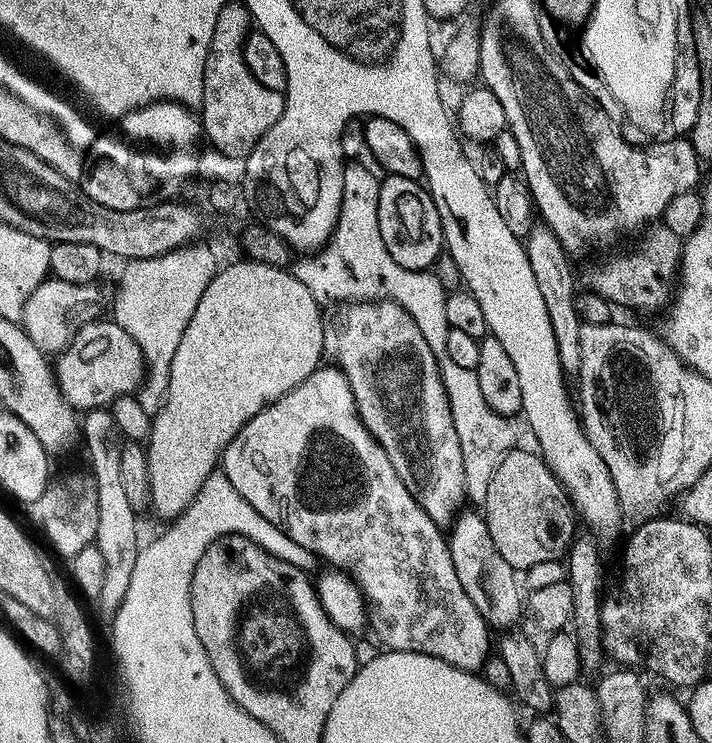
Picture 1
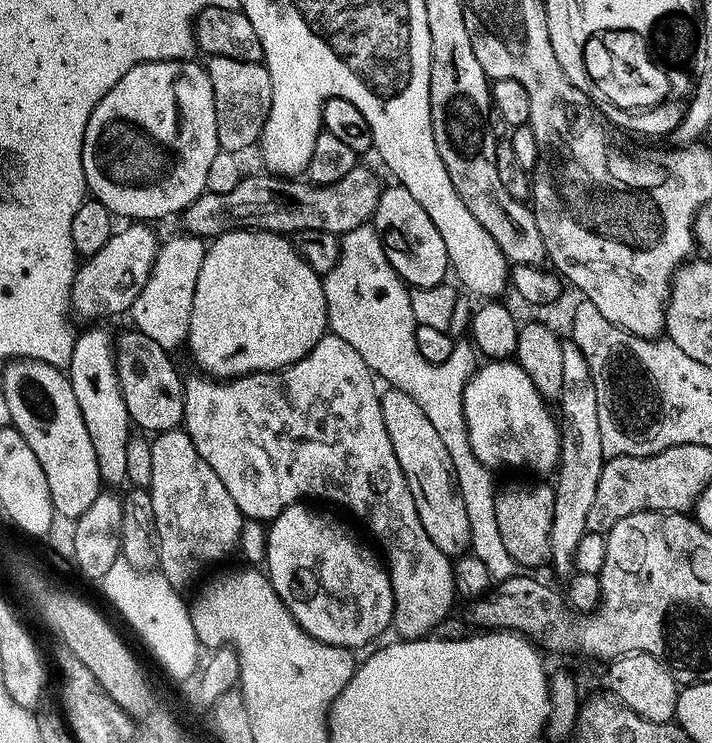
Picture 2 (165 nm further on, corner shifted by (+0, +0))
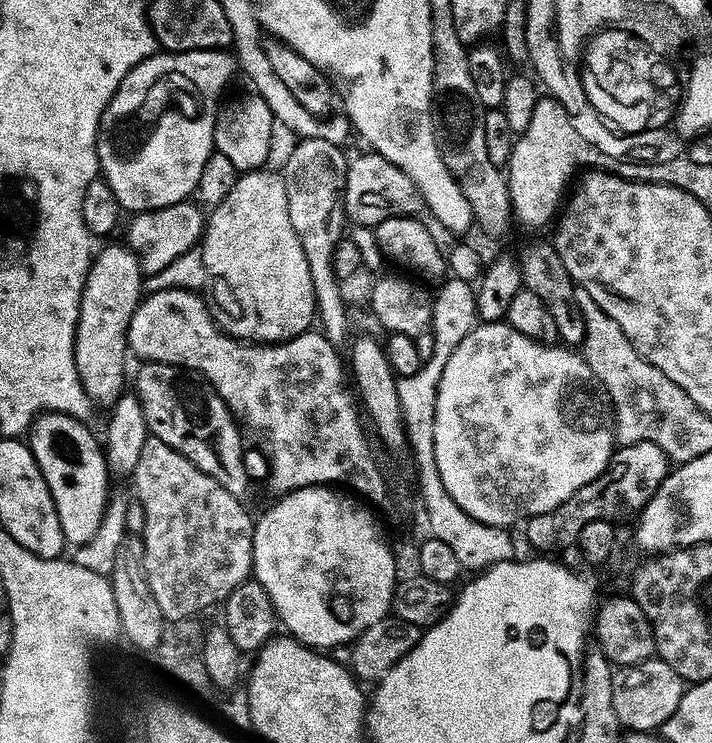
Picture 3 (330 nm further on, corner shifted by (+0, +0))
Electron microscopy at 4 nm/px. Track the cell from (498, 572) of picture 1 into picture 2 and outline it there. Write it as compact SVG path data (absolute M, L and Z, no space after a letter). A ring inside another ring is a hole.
M389 387L380 392L380 409L386 422L386 434L390 434L390 446L394 446L394 458L402 466L406 486L410 486L410 498L418 510L418 519L426 529L426 534L442 554L457 558L471 549L470 518L466 518L466 506L452 475L452 463L442 446L442 438L434 431L430 418L422 414L422 406L410 398L401 388Z

